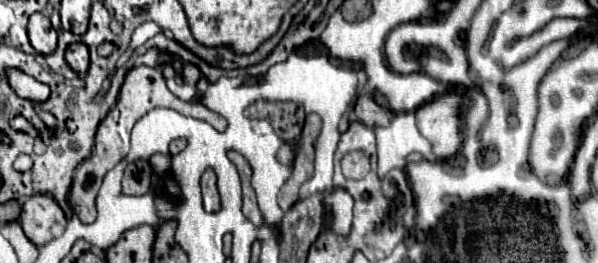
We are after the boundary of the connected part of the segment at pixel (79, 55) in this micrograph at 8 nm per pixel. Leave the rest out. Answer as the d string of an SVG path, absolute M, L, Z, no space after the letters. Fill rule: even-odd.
M70 44L66 48L66 62L68 66L78 72L78 74L86 74L90 58L88 58L88 48L84 44Z

